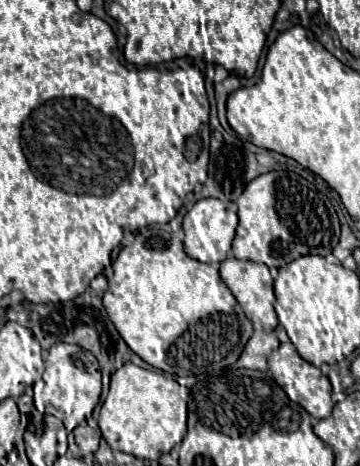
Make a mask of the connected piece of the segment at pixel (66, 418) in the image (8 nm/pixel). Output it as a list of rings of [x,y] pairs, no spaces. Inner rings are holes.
[[[59,342],[51,346],[45,360],[45,372],[40,382],[33,386],[33,400],[36,409],[43,415],[53,415],[62,420],[71,432],[75,426],[83,424],[93,412],[101,396],[101,372],[95,356],[75,344]]]

